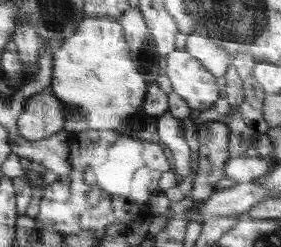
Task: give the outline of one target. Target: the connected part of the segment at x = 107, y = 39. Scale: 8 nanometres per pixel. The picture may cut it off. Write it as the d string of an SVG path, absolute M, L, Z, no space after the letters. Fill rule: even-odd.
M86 16L83 21L79 22L76 32L54 51L52 57L54 60L52 61L51 89L66 109L66 122L63 130L67 133L89 129L114 129L115 117L123 119L123 115L133 115L141 111L141 105L146 99L146 91L149 89L149 82L133 59L122 24L115 18Z

